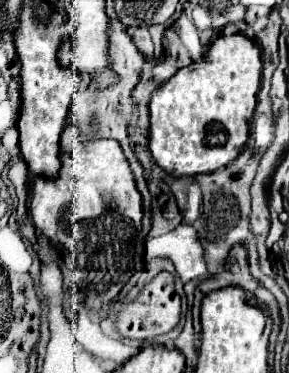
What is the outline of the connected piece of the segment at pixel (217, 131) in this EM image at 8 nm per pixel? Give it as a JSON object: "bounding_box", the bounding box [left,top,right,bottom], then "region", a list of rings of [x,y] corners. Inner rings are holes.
{"bounding_box":[150,33,262,177],"region":[[[242,33],[220,35],[208,47],[200,63],[180,69],[172,79],[160,85],[150,99],[150,151],[154,161],[172,177],[194,177],[212,173],[232,163],[250,137],[250,121],[256,107],[256,95],[262,79],[262,57],[258,45]]]}

